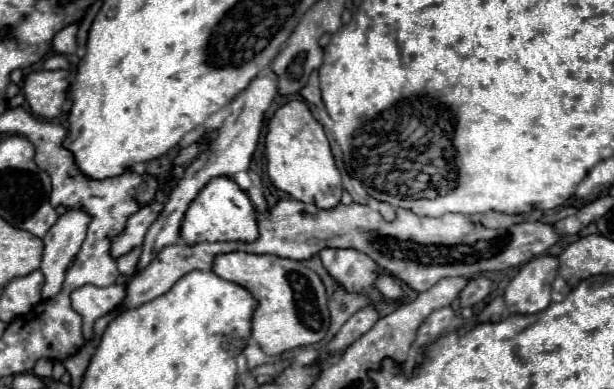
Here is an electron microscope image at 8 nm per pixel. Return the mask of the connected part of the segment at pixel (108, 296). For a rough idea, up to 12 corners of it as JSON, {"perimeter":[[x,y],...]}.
{"perimeter":[[83,285],[71,293],[83,317],[85,337],[91,323],[119,307],[127,287]]}

